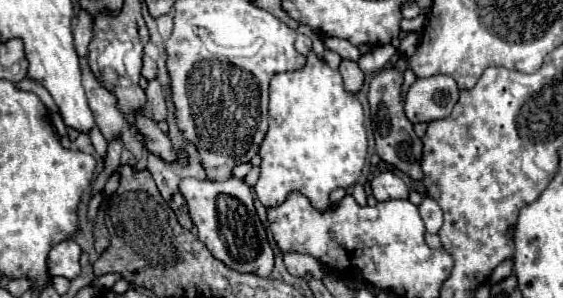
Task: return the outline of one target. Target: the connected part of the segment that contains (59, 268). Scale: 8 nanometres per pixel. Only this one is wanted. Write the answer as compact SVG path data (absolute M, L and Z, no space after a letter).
M65 240L57 244L49 252L49 274L51 276L65 276L73 280L81 273L81 248L75 240Z

